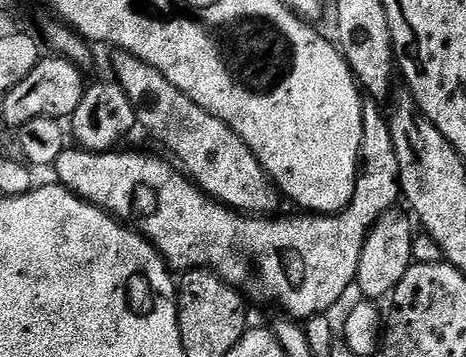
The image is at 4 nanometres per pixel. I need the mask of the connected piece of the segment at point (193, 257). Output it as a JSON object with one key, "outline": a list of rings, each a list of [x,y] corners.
{"outline":[[[366,101],[362,105],[362,120],[364,121],[364,129],[362,130],[362,153],[360,156],[360,166],[358,168],[358,180],[354,186],[354,196],[348,206],[337,215],[320,215],[317,213],[297,213],[291,219],[278,219],[279,217],[263,217],[261,215],[243,215],[232,208],[224,206],[216,199],[210,198],[206,192],[198,188],[198,184],[191,181],[173,162],[165,163],[162,159],[157,159],[154,155],[141,155],[138,151],[122,151],[126,149],[115,149],[112,151],[83,151],[77,146],[67,146],[66,150],[60,153],[60,157],[54,162],[53,174],[58,174],[57,182],[61,186],[66,187],[72,194],[78,195],[86,203],[96,205],[102,211],[114,216],[120,223],[126,224],[127,227],[135,230],[138,234],[143,235],[145,239],[149,239],[163,259],[175,272],[185,273],[195,269],[205,269],[208,271],[217,271],[220,278],[225,283],[230,283],[236,288],[241,288],[242,283],[246,283],[253,273],[258,280],[254,283],[254,291],[262,299],[267,299],[270,303],[279,303],[283,307],[285,314],[295,321],[305,321],[314,315],[324,315],[333,312],[333,307],[341,301],[346,295],[349,287],[355,286],[358,277],[358,266],[360,265],[360,253],[364,249],[364,241],[368,237],[368,233],[376,225],[376,221],[386,211],[395,210],[397,199],[402,195],[402,182],[400,181],[400,161],[396,157],[396,141],[392,141],[392,129],[390,128],[390,120],[387,112],[382,112],[377,102]]]}

